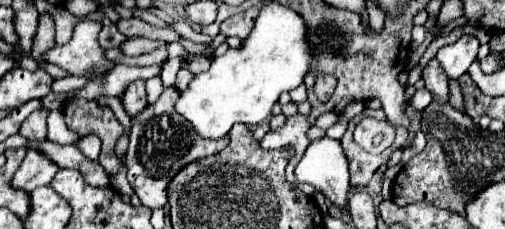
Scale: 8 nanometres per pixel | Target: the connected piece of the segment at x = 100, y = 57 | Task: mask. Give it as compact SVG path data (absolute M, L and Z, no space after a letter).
M81 20L75 26L71 42L55 46L45 54L47 62L61 66L73 76L87 76L97 62L107 62L103 48L97 44L99 30L101 30L99 22Z

